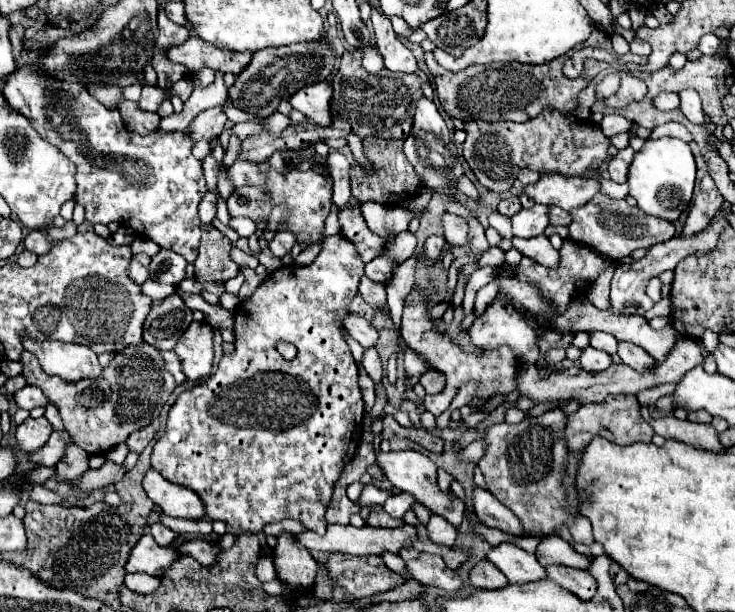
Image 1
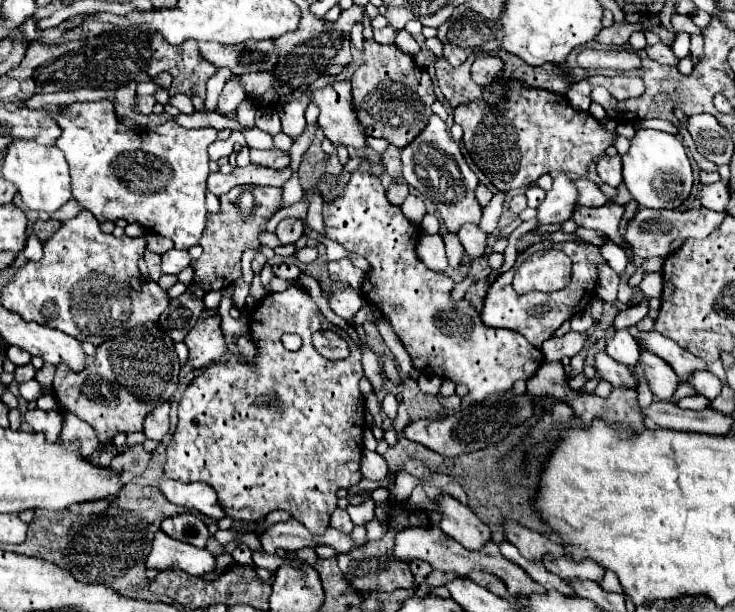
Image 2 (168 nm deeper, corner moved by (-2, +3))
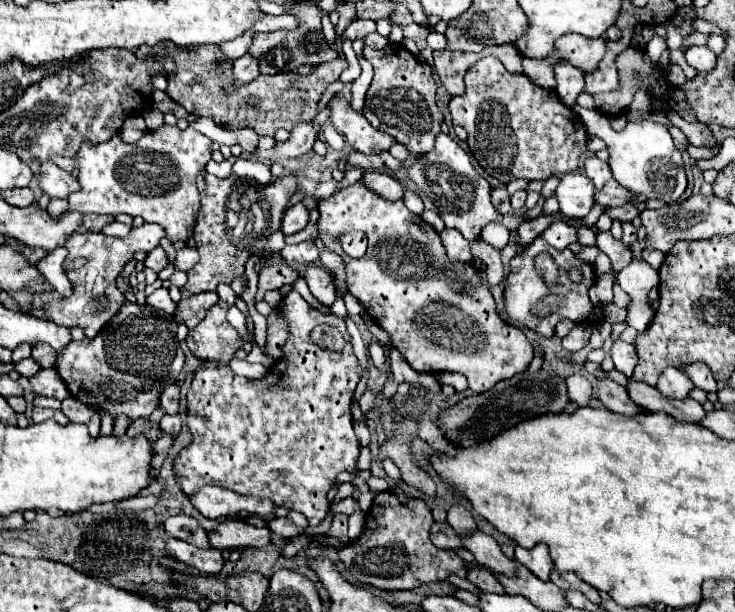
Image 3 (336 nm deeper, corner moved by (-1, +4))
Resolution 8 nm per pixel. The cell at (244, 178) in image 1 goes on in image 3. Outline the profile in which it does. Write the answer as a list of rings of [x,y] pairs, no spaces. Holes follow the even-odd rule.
[[[308,122],[298,124],[286,142],[276,142],[274,154],[276,158],[300,158],[312,150],[312,144],[318,136],[318,130],[314,130]]]

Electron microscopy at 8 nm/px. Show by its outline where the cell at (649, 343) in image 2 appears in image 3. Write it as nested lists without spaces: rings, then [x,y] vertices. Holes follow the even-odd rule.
[[[692,362],[692,364],[686,364],[686,366],[678,366],[678,370],[682,370],[694,382],[694,386],[698,386],[702,390],[706,390],[706,392],[710,392],[710,390],[716,392],[718,390],[716,380],[712,376],[712,370],[706,364]]]

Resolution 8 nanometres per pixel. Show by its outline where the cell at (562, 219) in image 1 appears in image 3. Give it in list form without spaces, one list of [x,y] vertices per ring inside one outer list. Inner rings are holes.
[[[624,204],[624,206],[616,206],[616,208],[606,208],[604,214],[608,214],[612,220],[620,220],[620,222],[632,222],[640,212],[632,206],[632,204]]]

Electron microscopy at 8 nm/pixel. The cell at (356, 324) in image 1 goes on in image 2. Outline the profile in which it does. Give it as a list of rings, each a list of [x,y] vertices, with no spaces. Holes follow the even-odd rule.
[[[353,287],[331,289],[329,293],[329,307],[333,309],[333,313],[343,317],[345,321],[351,321],[363,305],[365,305],[365,299],[361,291],[355,291]]]

